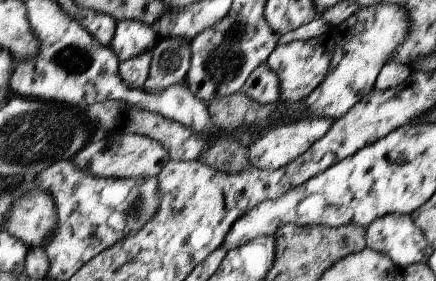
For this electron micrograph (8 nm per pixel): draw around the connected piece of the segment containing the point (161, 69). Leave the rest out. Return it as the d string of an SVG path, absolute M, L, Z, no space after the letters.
M160 38L151 50L151 64L144 87L155 94L181 84L191 70L192 49L185 39Z

